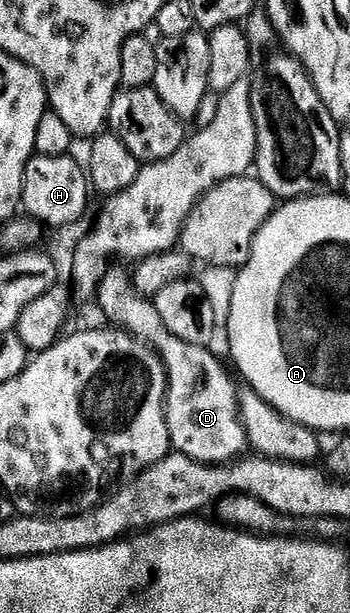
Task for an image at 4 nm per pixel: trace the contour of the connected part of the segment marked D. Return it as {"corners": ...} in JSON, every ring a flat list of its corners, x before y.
{"corners":[[108,267,99,287,97,305,107,319,104,321,151,345,163,359,167,368,165,411,172,449,202,464,229,464,232,460,240,459,248,451,249,445,243,424,239,421,241,388,235,385,236,377,232,369,227,369,211,353,210,347,193,346,171,335,165,322,161,322,161,314,157,314,154,303,136,290,132,273,123,268,126,267]]}

